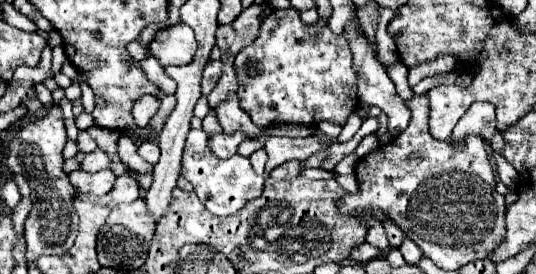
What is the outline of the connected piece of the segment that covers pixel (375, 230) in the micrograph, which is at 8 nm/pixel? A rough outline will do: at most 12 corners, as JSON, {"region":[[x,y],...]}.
{"region":[[365,216],[369,228],[367,242],[381,252],[389,250],[381,222]]}

